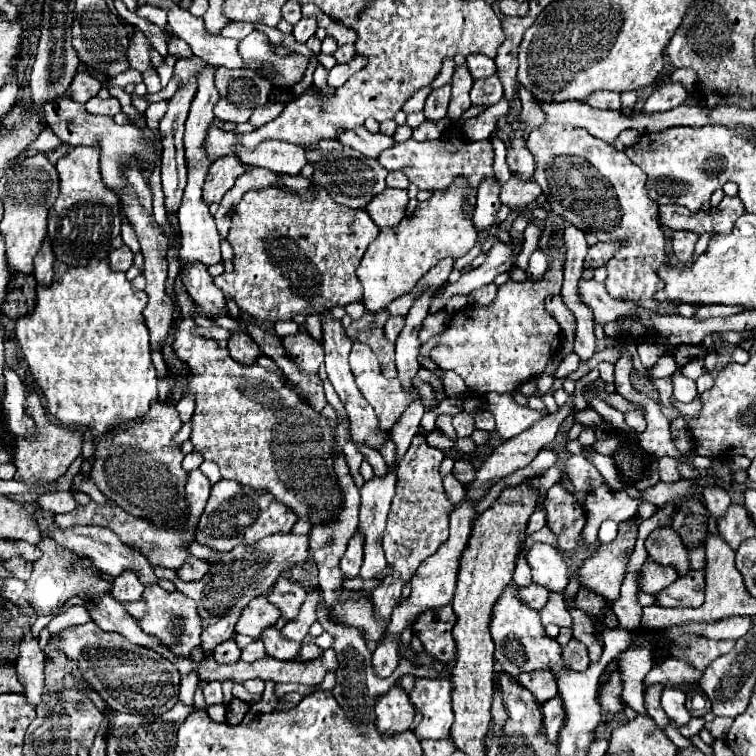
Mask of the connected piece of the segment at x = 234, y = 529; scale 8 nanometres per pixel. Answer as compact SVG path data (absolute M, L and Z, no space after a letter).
M220 479L216 485L212 485L210 499L198 521L196 541L216 551L230 551L236 545L250 545L274 533L288 533L292 531L292 525L296 521L298 517L294 515L294 511L290 511L290 507L286 507L284 503L276 501L274 495L270 495L268 491Z

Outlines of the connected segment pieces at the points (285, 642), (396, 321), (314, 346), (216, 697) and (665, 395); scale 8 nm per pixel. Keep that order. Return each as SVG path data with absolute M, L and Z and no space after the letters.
M266 627L266 631L262 631L260 639L266 645L266 653L270 657L274 657L274 659L290 661L290 659L294 659L298 655L300 643L294 643L290 639L282 639L280 629L276 629L276 627Z
M388 317L384 331L386 331L386 339L388 341L396 341L396 335L402 331L404 327L404 317Z
M306 329L282 339L290 359L306 373L318 373L322 365L322 345Z
M208 683L204 687L204 699L208 705L222 703L222 683Z
M679 367L670 377L660 379L651 378L654 386L656 386L656 390L659 392L659 400L661 401L660 403L665 407L674 407L671 402L671 396L673 394L672 377L674 377L676 373L681 373L681 369Z

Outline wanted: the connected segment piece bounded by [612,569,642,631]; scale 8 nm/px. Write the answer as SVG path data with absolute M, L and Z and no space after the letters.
M630 569L630 573L626 575L624 583L622 583L622 595L618 601L612 603L612 609L614 613L618 615L618 621L620 621L620 627L632 631L636 627L640 627L640 617L642 617L642 607L638 605L636 601L636 593L638 593L638 585L636 581L632 579L632 573L636 569Z

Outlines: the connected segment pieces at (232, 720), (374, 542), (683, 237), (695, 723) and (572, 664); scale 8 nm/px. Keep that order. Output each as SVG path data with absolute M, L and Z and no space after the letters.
M232 699L232 701L226 705L226 711L228 711L228 723L230 723L230 725L242 723L244 715L248 713L248 709L250 709L248 703L244 703L244 701L240 701L240 699Z
M396 467L388 469L386 477L374 477L370 481L364 483L364 487L360 489L362 495L362 507L360 507L360 531L364 533L364 559L366 559L366 567L362 567L360 577L364 579L372 579L376 573L380 573L386 567L386 557L382 551L382 533L386 527L386 517L390 511L390 501L394 497L394 485L396 485Z
M674 231L672 233L672 253L676 255L676 259L682 263L688 263L692 259L696 241L698 241L698 235L692 231Z
M692 717L684 727L680 727L680 733L682 733L686 739L690 739L692 735L700 733L702 727L704 727L704 719L702 719L702 717Z
M572 637L570 643L562 649L562 659L564 659L564 663L566 663L572 671L586 671L586 667L590 665L586 645L580 643L580 641L576 641L574 637Z

